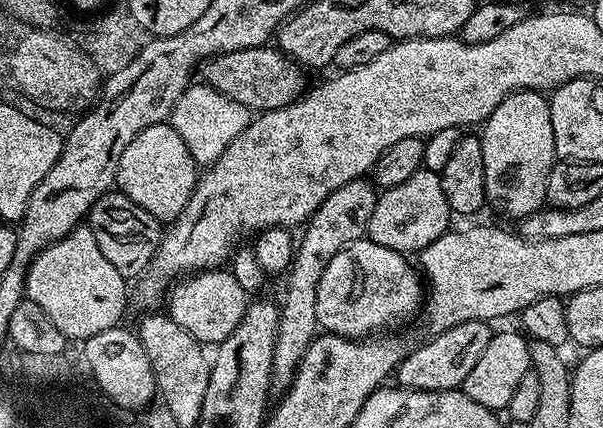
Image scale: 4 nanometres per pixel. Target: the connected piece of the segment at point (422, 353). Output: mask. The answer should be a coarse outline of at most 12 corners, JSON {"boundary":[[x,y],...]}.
{"boundary":[[462,321],[409,350],[394,372],[412,391],[463,388],[494,334]]}

